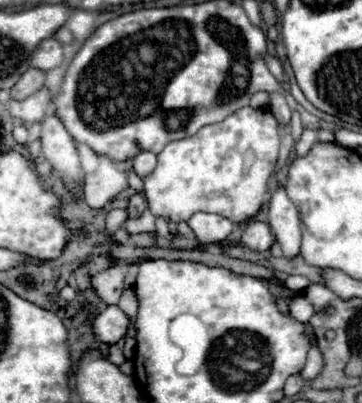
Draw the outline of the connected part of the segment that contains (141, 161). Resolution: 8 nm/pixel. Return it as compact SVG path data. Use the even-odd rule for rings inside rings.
M144 151L144 153L136 155L132 163L134 163L134 171L136 171L136 175L138 175L140 179L144 179L144 177L148 177L148 175L154 171L154 167L156 167L156 155Z

